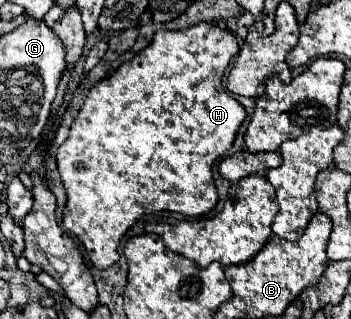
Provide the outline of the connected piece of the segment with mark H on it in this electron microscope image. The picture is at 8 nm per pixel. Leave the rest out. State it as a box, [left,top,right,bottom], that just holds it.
[57,23,245,269]

